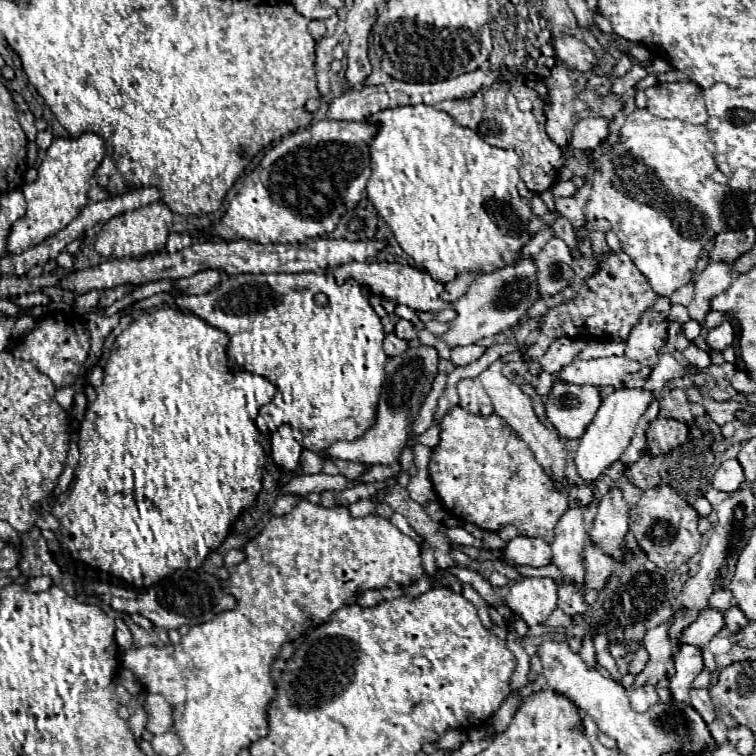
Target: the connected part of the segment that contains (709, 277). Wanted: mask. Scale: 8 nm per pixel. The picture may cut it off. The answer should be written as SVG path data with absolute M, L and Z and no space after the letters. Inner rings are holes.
M709 262L709 266L695 278L695 296L693 302L687 306L691 320L703 324L705 314L709 312L711 298L725 292L731 286L731 278L737 274L727 262Z

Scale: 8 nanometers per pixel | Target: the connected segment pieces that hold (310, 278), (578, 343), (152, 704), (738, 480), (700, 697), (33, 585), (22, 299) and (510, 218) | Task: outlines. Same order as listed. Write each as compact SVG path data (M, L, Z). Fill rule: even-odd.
M303 272L303 274L239 274L239 276L227 278L227 280L221 282L217 288L213 288L211 292L200 296L191 295L174 298L170 293L159 293L137 301L137 304L133 304L131 308L121 310L121 312L113 314L113 316L103 316L103 314L99 314L99 312L87 312L87 314L85 314L85 320L87 320L87 330L91 332L91 352L89 352L89 360L83 364L83 368L81 368L81 372L79 372L79 376L77 376L77 382L75 382L73 386L69 386L69 388L59 388L59 390L55 392L55 400L61 404L61 408L63 408L65 412L71 410L75 392L79 392L79 390L83 388L83 380L85 380L87 370L93 368L93 364L97 364L97 360L99 360L99 356L101 356L103 342L105 342L105 338L109 336L109 332L119 324L119 318L121 318L121 316L125 316L125 314L129 314L129 312L133 312L133 310L148 310L150 308L163 306L163 304L166 303L172 305L174 302L181 309L191 308L193 314L197 314L197 316L203 318L207 324L211 324L213 328L217 328L217 330L221 330L221 332L225 332L225 334L229 336L229 344L227 344L227 364L229 364L233 370L243 370L243 372L251 372L251 374L261 374L263 378L267 378L269 382L273 382L273 384L277 386L277 394L269 404L261 407L256 418L256 426L261 432L269 431L269 433L272 433L282 424L291 424L293 428L301 428L301 432L303 432L303 446L305 446L307 450L311 450L311 452L315 452L315 454L321 456L321 454L325 452L325 448L329 448L333 442L337 442L337 440L357 440L357 438L361 438L361 436L375 424L377 402L379 402L379 396L381 396L381 386L383 386L383 380L385 380L385 362L387 362L387 356L385 356L385 352L383 352L383 338L385 338L385 334L383 334L381 320L379 320L379 316L375 314L375 310L371 308L371 304L369 304L369 300L367 300L367 294L365 294L365 288L359 286L355 280L347 280L345 284L337 286L337 282L335 282L333 276L313 274L313 272ZM317 292L325 292L325 294L327 294L327 298L329 298L329 304L327 304L327 306L317 306L317 304L315 304L313 298L315 298Z
M557 338L549 350L539 358L539 364L545 372L557 374L561 368L571 364L577 358L577 352L585 348L585 342L579 338Z
M147 694L147 704L149 704L149 720L147 720L147 730L151 734L163 734L173 726L173 716L171 716L171 706L161 694Z
M731 458L719 466L713 478L713 486L723 492L735 492L743 484L743 466L737 458Z
M691 690L689 696L691 696L691 706L703 716L703 720L707 724L711 724L715 720L715 710L713 710L709 692L707 690Z
M39 576L39 578L27 578L25 580L25 588L29 590L29 592L43 592L43 590L47 590L47 588L51 588L51 578L49 576Z
M37 291L31 294L24 294L20 295L15 299L15 304L18 306L28 308L32 306L38 306L38 305L48 305L51 299L42 293L41 291Z
M425 104L383 110L371 116L369 122L379 122L379 132L369 144L369 200L393 232L399 246L421 270L427 270L433 280L447 284L455 280L457 274L487 274L521 260L521 248L531 240L527 224L533 212L529 200L519 198L517 192L517 170L521 166L521 158L513 150L487 144L473 130L455 124L447 112Z

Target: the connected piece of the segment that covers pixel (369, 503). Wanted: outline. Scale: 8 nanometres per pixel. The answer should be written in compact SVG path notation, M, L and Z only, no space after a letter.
M357 500L357 502L349 504L349 512L351 512L355 518L369 516L369 514L375 512L375 502L373 502L373 500Z

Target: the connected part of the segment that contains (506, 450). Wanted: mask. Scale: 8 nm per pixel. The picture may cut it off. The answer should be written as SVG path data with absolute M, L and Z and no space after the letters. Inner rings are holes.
M461 406L451 408L441 422L441 442L431 454L429 478L441 498L443 508L461 522L473 522L483 530L497 532L501 526L515 526L521 536L541 538L551 544L553 528L559 516L569 508L565 494L553 488L553 480L543 472L529 446L513 432L513 428L497 414L475 416Z

